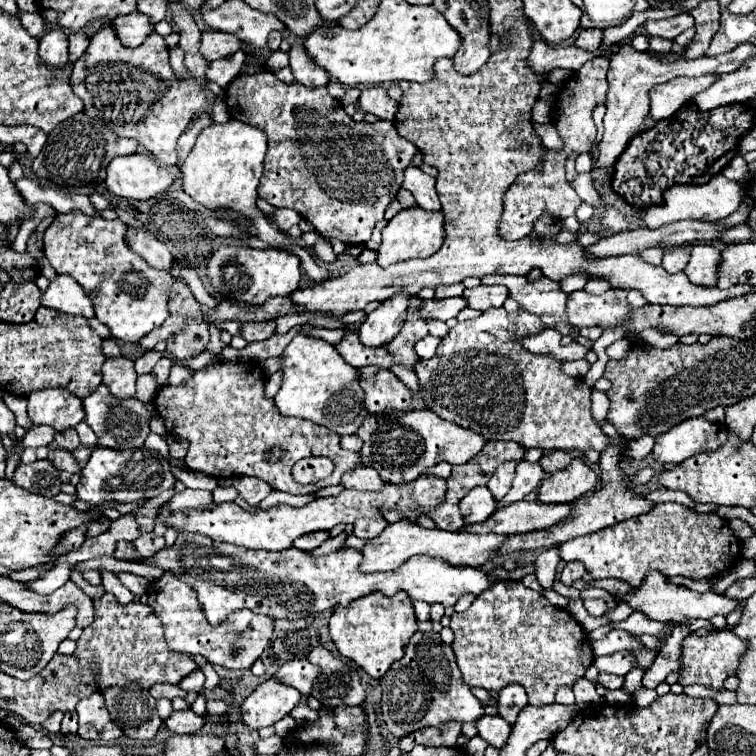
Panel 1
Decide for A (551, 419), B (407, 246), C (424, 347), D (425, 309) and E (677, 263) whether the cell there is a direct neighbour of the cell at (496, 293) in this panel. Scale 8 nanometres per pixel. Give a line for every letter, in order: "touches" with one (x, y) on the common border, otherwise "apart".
A: touches (492, 307)
B: apart
C: apart
D: touches (464, 301)
E: apart

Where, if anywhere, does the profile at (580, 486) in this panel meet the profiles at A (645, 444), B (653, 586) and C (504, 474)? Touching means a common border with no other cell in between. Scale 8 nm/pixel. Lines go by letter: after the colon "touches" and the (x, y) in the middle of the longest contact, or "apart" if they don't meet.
A: apart
B: apart
C: apart

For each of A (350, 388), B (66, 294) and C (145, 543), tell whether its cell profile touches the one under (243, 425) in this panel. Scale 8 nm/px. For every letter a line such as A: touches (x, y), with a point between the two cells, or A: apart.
A: touches (304, 418)
B: apart
C: apart

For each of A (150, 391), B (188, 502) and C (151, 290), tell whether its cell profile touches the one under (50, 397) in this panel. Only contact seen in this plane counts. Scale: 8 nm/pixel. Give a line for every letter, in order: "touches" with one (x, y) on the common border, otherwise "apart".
A: apart
B: apart
C: apart

